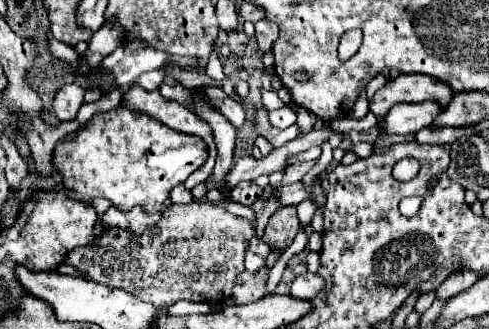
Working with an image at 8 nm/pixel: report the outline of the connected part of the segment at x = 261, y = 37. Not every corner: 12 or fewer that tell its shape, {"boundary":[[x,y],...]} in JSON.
{"boundary":[[270,20],[256,22],[256,40],[262,52],[272,52],[278,26]]}

